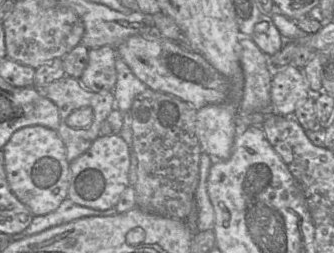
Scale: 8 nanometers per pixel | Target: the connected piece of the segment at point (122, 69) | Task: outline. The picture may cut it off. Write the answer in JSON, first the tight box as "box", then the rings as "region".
{"box":[113,57,148,112],"region":[[[121,57],[115,61],[117,81],[113,89],[115,107],[121,112],[129,112],[135,97],[148,87],[131,71]]]}

